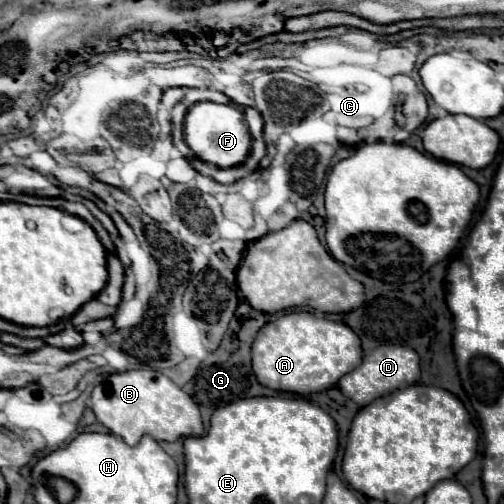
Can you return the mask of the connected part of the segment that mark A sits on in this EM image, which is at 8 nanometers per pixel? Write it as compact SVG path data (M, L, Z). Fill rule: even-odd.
M287 312L267 322L251 346L251 362L257 382L293 394L313 394L333 388L341 376L355 370L361 362L361 340L343 322L319 318L313 312Z

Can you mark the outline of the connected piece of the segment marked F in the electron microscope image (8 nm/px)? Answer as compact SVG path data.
M215 102L193 104L187 110L183 134L185 134L185 142L197 154L197 158L219 168L231 168L241 164L251 148L251 134L249 128L245 126L243 114L237 108L225 104L215 104Z

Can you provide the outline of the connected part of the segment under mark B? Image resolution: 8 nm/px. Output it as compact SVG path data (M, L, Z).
M129 370L111 374L93 388L91 410L111 434L121 436L129 446L135 446L145 434L165 442L203 434L201 414L193 398L157 370Z

